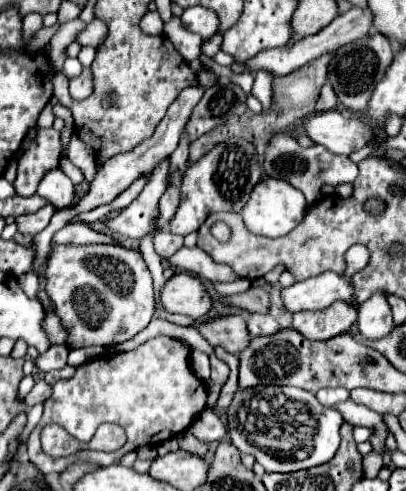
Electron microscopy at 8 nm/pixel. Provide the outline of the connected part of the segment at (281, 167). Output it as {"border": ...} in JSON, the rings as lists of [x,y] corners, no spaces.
{"border":[[[292,134],[272,136],[270,146],[266,150],[266,158],[264,158],[264,170],[266,170],[266,174],[270,174],[274,178],[282,178],[282,180],[290,182],[294,188],[298,188],[300,192],[304,192],[308,204],[318,200],[322,182],[326,182],[330,186],[338,186],[340,182],[354,182],[354,178],[358,176],[358,166],[348,156],[330,154],[330,150],[326,150],[324,146],[318,146],[318,144],[302,148]]]}

